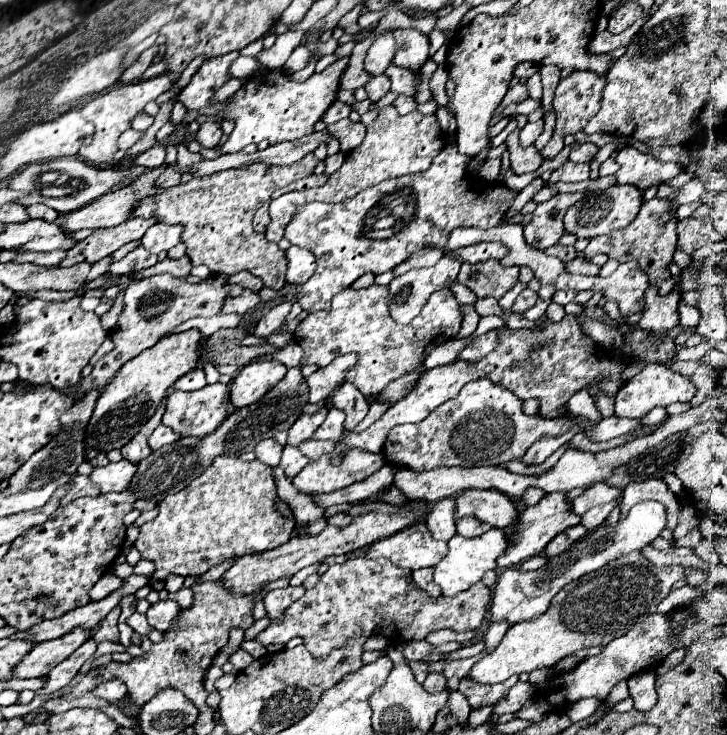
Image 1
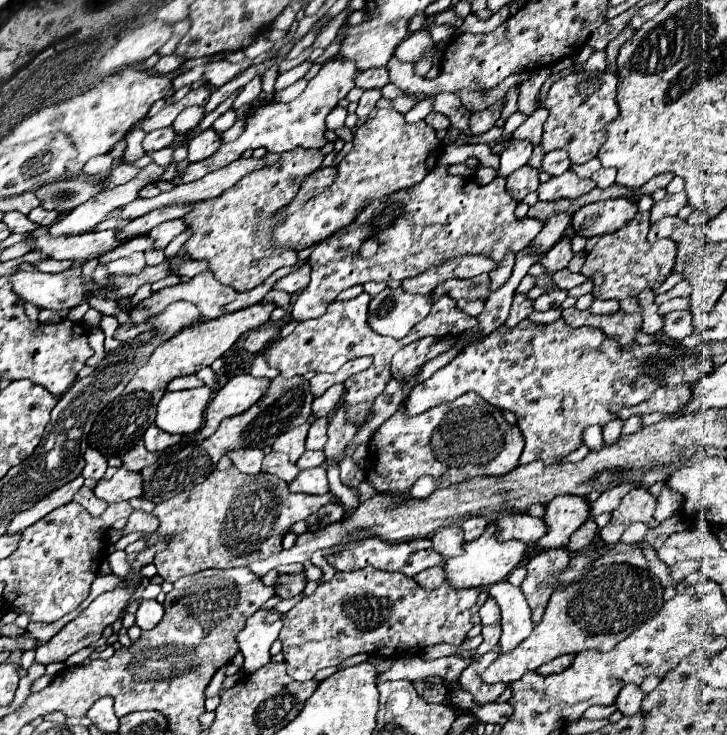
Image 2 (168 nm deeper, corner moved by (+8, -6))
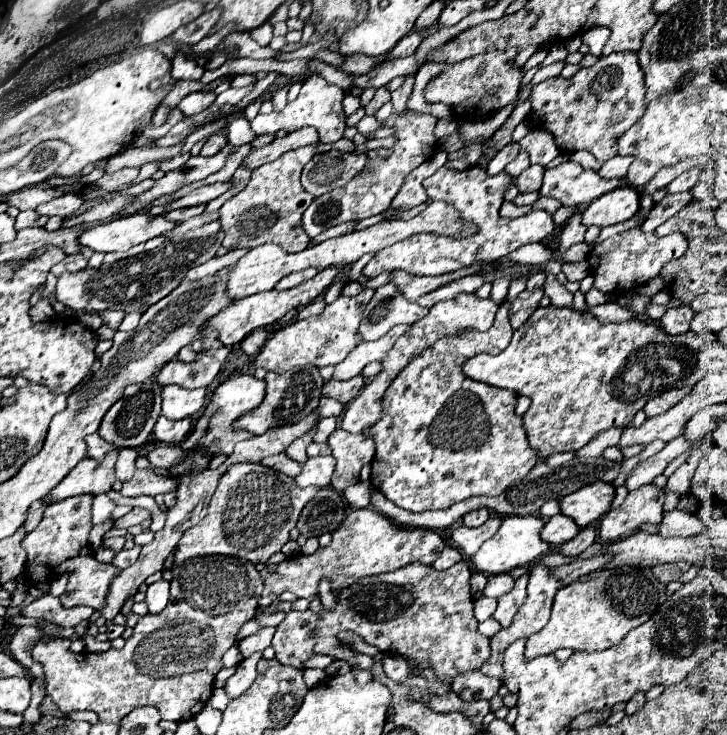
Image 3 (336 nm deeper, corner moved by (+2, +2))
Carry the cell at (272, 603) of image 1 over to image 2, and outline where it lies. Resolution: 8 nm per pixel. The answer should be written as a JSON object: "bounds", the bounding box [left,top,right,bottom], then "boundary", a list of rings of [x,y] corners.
{"bounds":[236,609,282,673],"boundary":[[[258,609],[248,621],[244,631],[236,637],[240,651],[244,655],[244,671],[254,673],[258,667],[270,661],[270,645],[278,639],[282,629],[282,619],[266,623],[266,615],[276,613],[276,609]]]}

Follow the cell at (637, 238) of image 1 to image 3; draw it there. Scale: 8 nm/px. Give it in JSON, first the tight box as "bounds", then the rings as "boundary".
{"bounds":[588,227,688,293],"boundary":[[[640,227],[618,233],[596,245],[588,255],[590,271],[594,275],[594,287],[604,293],[630,293],[638,285],[644,285],[652,277],[658,277],[662,265],[682,257],[686,249],[688,241],[682,237],[682,233],[656,237],[654,233],[642,233]]]}

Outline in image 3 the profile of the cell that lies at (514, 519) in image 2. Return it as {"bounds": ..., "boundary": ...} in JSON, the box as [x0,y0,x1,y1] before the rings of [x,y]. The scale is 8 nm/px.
{"bounds":[542,513,582,547],"boundary":[[[558,513],[558,515],[550,517],[550,519],[546,519],[546,525],[542,529],[542,539],[552,543],[554,547],[558,547],[558,545],[574,539],[574,535],[578,535],[580,529],[582,527],[578,527],[570,517]]]}

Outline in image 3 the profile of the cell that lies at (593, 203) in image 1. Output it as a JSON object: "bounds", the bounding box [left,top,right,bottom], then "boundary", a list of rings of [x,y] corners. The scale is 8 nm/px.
{"bounds":[582,185,640,227],"boundary":[[[624,185],[592,201],[584,209],[582,217],[586,225],[606,227],[606,225],[616,225],[634,217],[638,209],[640,209],[640,193],[632,189],[630,185]]]}

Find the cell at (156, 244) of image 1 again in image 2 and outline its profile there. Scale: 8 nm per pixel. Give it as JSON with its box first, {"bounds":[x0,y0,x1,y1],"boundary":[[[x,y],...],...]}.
{"bounds":[148,219,186,249],"boundary":[[[174,219],[174,221],[166,221],[166,223],[160,223],[158,227],[154,227],[148,237],[154,241],[152,249],[164,249],[176,235],[180,235],[182,231],[186,229],[184,221],[182,219]]]}

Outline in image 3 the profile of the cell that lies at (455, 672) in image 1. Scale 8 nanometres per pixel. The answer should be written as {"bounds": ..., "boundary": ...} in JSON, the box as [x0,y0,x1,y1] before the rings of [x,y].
{"bounds":[494,573,528,627],"boundary":[[[524,573],[522,577],[518,577],[516,583],[514,583],[514,587],[512,587],[512,591],[508,591],[506,595],[502,595],[498,599],[498,609],[494,613],[494,619],[502,627],[506,627],[506,625],[512,623],[516,611],[524,603],[524,599],[526,599],[526,585],[528,585],[528,573]]]}

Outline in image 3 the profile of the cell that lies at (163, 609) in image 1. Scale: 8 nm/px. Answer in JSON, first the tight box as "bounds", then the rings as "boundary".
{"bounds":[146,579,170,613],"boundary":[[[160,579],[152,585],[148,585],[148,591],[146,591],[148,611],[150,613],[160,613],[168,605],[168,597],[170,597],[170,583],[168,581]]]}

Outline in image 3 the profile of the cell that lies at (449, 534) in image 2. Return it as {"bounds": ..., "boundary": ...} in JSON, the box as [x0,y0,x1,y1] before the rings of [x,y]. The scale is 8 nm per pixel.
{"bounds":[452,515,502,557],"boundary":[[[492,515],[492,517],[490,517],[484,525],[480,525],[480,527],[472,527],[472,529],[460,527],[460,529],[456,529],[456,531],[452,533],[452,541],[458,545],[458,549],[460,549],[466,557],[470,557],[470,555],[474,555],[474,553],[482,547],[482,543],[484,543],[486,539],[490,539],[492,535],[496,535],[500,523],[502,523],[502,517],[500,517],[500,515]]]}

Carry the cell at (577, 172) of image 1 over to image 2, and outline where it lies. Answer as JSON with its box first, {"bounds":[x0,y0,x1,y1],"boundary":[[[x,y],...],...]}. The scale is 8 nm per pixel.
{"bounds":[538,171,596,201],"boundary":[[[566,171],[564,175],[550,177],[550,181],[540,183],[538,187],[538,199],[540,201],[554,201],[554,199],[576,199],[588,191],[592,191],[596,183],[592,179],[580,179],[574,171]]]}

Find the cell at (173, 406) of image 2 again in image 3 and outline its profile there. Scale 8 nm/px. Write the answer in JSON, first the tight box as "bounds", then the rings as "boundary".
{"bounds":[162,385,206,421],"boundary":[[[166,385],[162,389],[162,415],[176,421],[200,411],[206,399],[206,389],[184,389],[178,385]]]}

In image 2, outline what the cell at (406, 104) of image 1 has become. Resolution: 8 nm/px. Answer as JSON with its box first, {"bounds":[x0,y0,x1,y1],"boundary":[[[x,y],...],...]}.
{"bounds":[404,99,432,123],"boundary":[[[424,99],[424,101],[416,103],[408,113],[404,113],[404,119],[408,123],[416,123],[416,121],[422,121],[430,111],[432,111],[432,99]]]}

